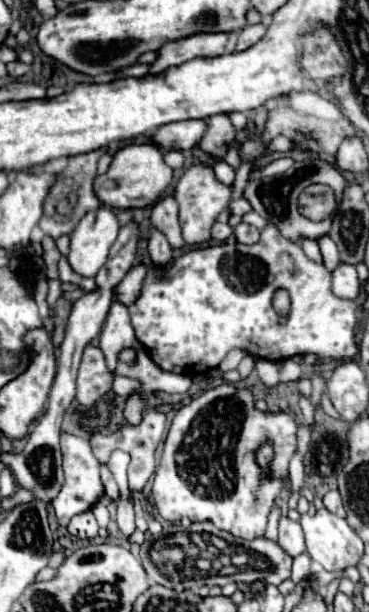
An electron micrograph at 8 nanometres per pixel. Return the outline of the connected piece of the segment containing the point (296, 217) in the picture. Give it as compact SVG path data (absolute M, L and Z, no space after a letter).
M314 160L314 162L296 162L294 168L290 168L286 174L278 174L278 176L272 176L272 178L262 178L262 180L250 180L244 188L244 198L252 204L252 208L266 220L272 220L274 224L278 224L280 232L284 232L284 236L288 236L288 240L298 240L298 236L306 236L306 238L312 238L312 240L318 240L320 236L328 234L330 230L330 218L322 220L322 222L312 222L308 218L304 218L300 212L298 212L298 196L304 192L306 186L310 184L326 184L326 186L332 186L334 188L334 194L336 196L342 196L342 190L344 190L344 176L332 166L332 164L324 164L320 160Z

